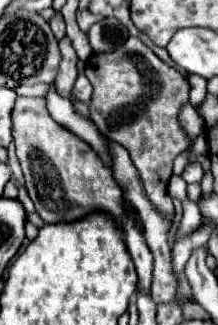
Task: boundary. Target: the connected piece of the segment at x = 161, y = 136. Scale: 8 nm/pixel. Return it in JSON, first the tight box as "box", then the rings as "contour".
{"box":[86,37,188,215],"contour":[[[130,37],[116,53],[90,57],[86,77],[94,87],[90,119],[100,127],[100,133],[122,145],[140,173],[148,199],[166,215],[172,215],[174,205],[166,187],[172,177],[172,161],[188,149],[188,137],[178,123],[178,111],[188,101],[188,81],[170,65],[160,61],[150,47],[140,39]]]}

